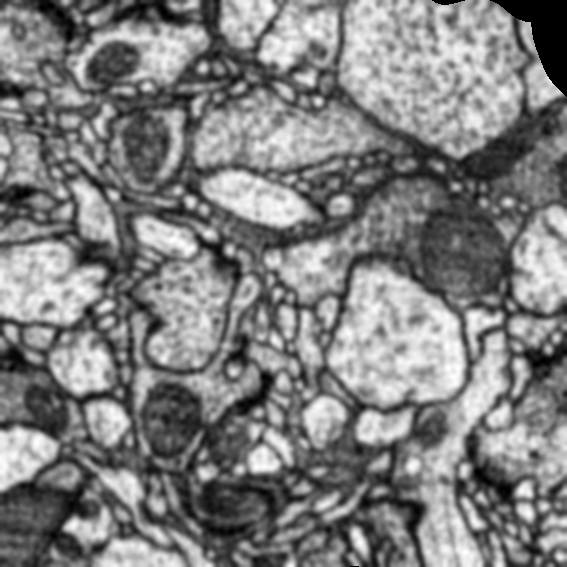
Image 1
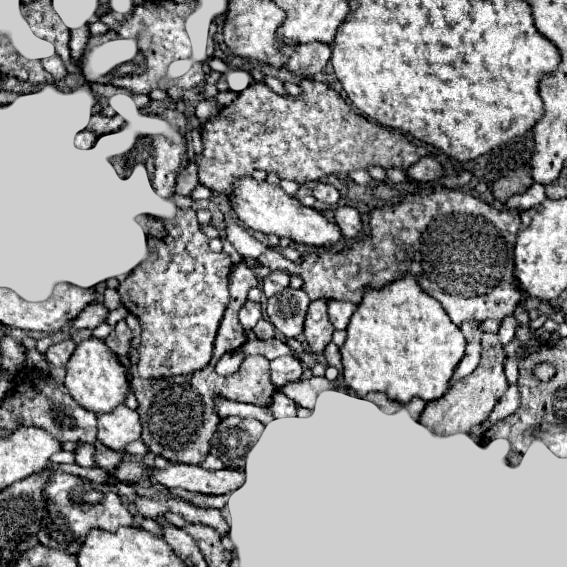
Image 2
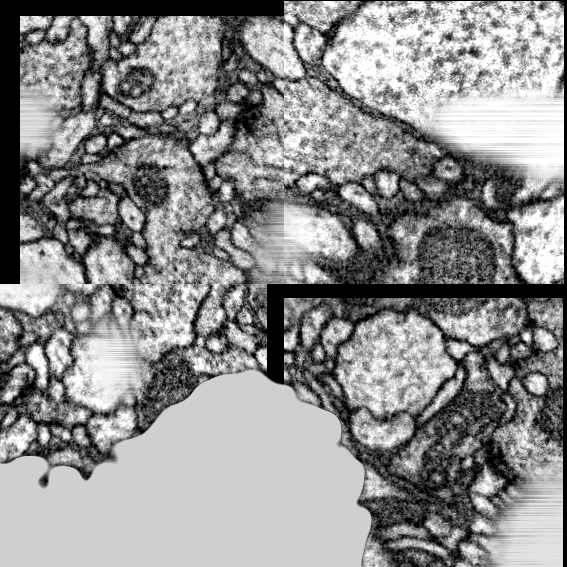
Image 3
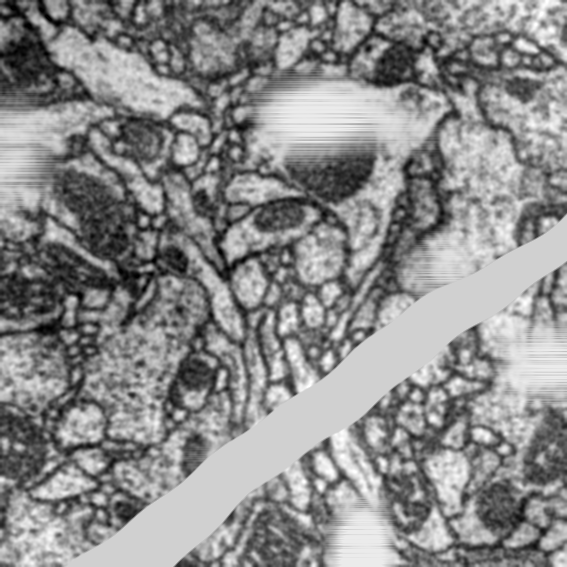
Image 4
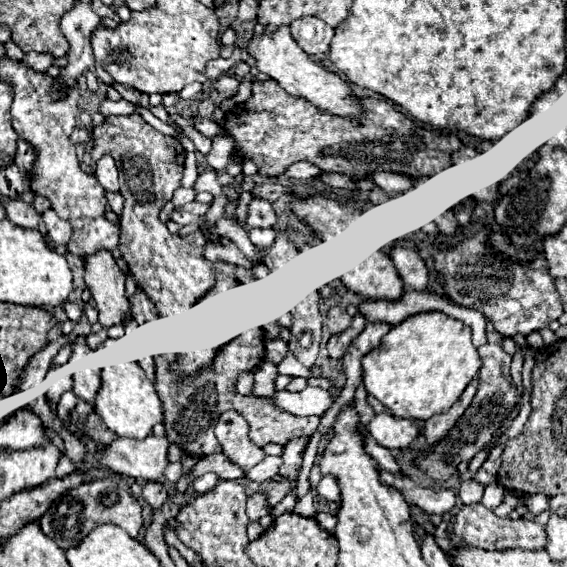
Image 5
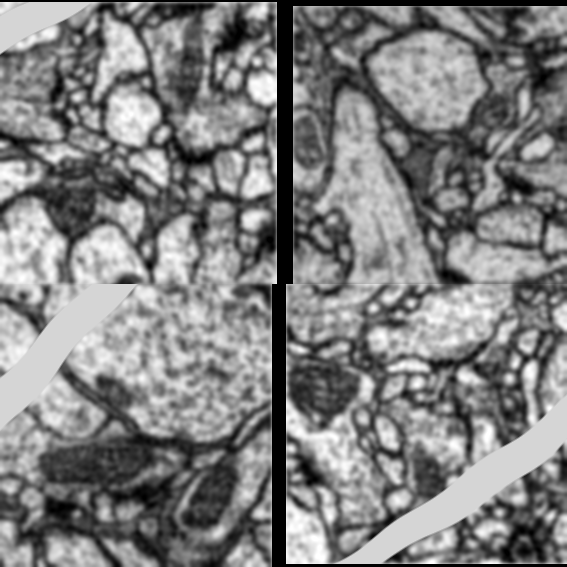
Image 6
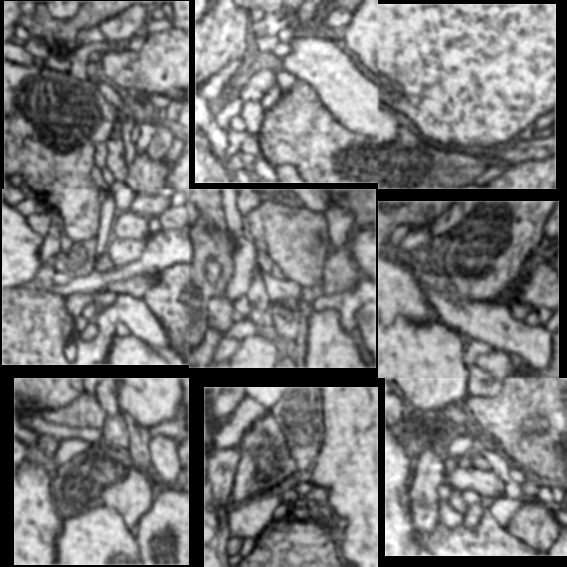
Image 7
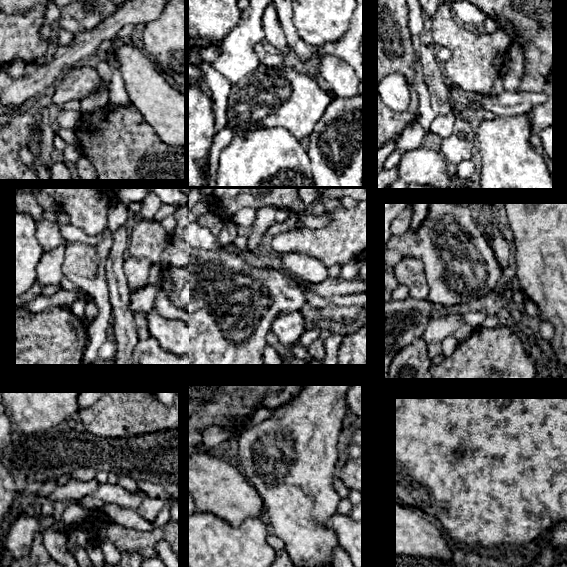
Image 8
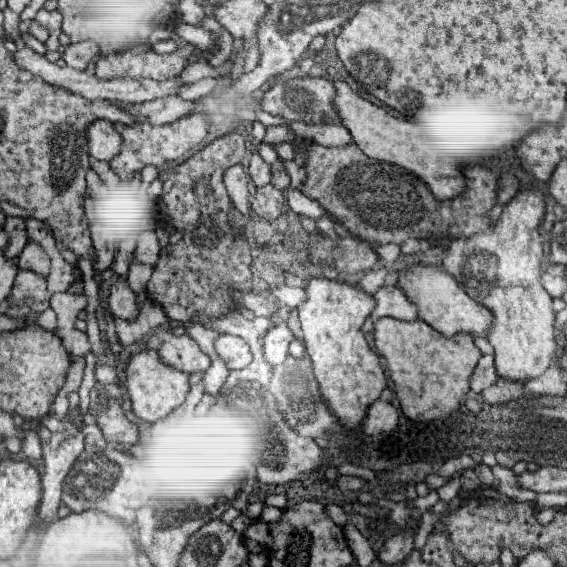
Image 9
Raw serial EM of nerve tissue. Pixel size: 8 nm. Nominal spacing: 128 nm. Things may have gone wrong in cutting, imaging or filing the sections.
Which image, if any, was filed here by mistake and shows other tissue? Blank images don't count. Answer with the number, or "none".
4

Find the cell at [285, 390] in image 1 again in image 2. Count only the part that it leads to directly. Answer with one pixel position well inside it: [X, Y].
[287, 369]

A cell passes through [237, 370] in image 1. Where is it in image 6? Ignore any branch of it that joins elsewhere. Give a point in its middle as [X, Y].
[223, 60]

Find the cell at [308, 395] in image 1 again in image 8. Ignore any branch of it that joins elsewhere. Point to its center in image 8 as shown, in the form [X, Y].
[476, 60]

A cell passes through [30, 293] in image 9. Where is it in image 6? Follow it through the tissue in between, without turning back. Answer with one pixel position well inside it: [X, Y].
[328, 499]

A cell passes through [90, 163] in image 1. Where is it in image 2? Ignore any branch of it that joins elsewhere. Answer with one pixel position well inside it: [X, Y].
[83, 143]

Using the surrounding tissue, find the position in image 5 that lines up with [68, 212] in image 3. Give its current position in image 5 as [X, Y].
[54, 191]

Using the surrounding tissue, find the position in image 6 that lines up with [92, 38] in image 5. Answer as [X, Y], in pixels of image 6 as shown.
[369, 332]

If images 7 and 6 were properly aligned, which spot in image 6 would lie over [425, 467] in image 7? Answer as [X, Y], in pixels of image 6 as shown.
[429, 193]

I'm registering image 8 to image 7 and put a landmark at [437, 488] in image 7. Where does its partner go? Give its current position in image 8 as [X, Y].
[41, 509]

